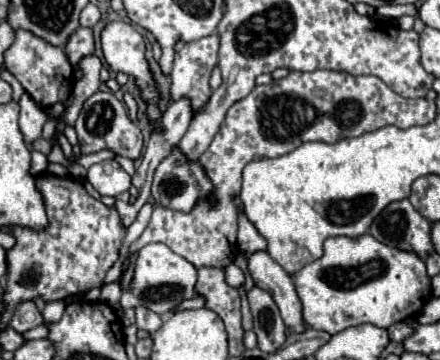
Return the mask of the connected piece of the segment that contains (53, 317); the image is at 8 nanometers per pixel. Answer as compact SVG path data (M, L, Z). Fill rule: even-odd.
M52 301L52 303L46 303L46 309L44 309L44 313L42 313L44 323L56 323L56 321L62 317L64 307L66 307L64 301Z

